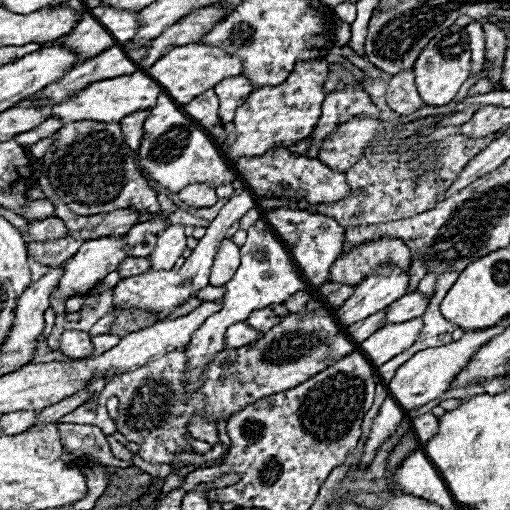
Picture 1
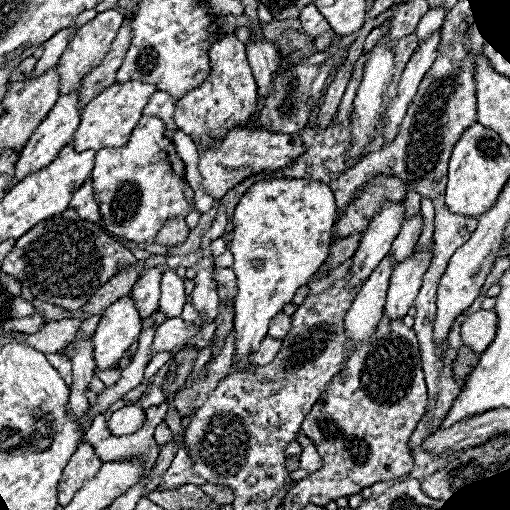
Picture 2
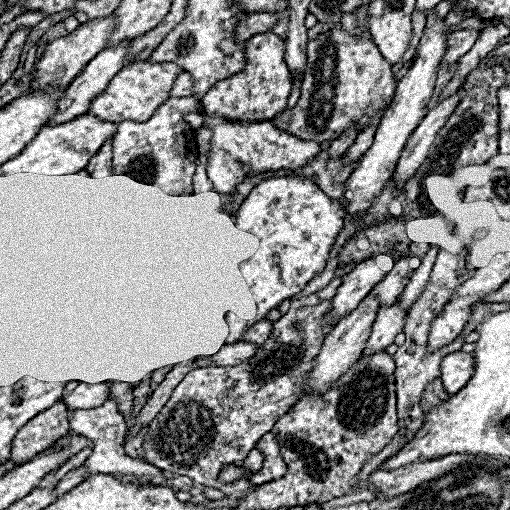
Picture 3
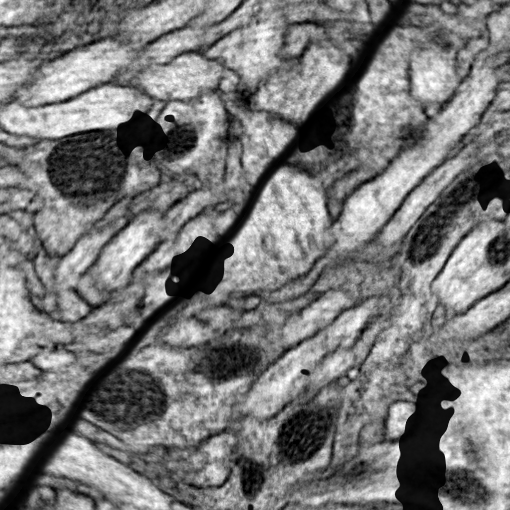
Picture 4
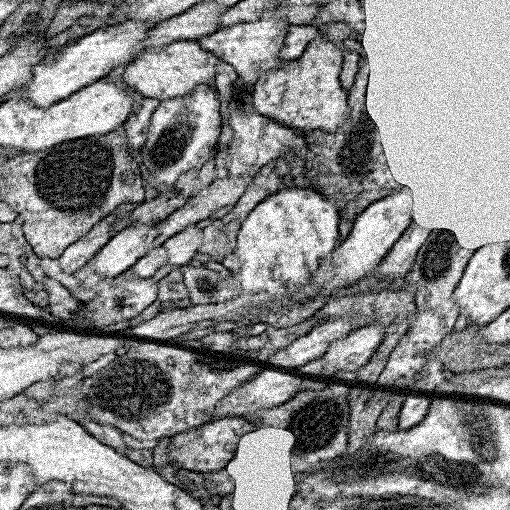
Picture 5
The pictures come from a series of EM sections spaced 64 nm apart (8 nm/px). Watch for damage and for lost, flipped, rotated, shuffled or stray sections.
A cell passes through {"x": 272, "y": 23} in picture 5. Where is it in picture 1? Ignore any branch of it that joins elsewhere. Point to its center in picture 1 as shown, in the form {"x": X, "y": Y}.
{"x": 281, "y": 21}

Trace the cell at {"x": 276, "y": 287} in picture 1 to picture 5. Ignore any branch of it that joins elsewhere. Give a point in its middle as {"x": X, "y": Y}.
{"x": 282, "y": 240}

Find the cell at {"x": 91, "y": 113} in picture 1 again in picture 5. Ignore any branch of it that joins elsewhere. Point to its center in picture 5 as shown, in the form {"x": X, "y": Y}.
{"x": 18, "y": 125}

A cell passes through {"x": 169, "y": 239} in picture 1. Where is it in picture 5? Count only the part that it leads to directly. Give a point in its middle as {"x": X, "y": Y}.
{"x": 183, "y": 246}

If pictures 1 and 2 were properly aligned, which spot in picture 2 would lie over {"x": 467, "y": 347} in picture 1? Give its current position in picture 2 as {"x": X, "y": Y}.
{"x": 488, "y": 235}

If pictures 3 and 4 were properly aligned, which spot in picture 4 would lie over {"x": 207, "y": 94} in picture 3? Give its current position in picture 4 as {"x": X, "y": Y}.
{"x": 255, "y": 93}

